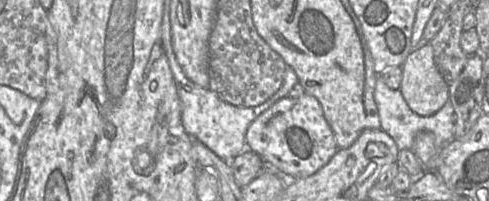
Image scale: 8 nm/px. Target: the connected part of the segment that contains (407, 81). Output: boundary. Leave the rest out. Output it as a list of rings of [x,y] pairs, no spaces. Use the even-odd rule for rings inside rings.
[[[430,43],[407,56],[399,90],[409,108],[421,116],[436,113],[449,100],[448,83],[435,64]]]

